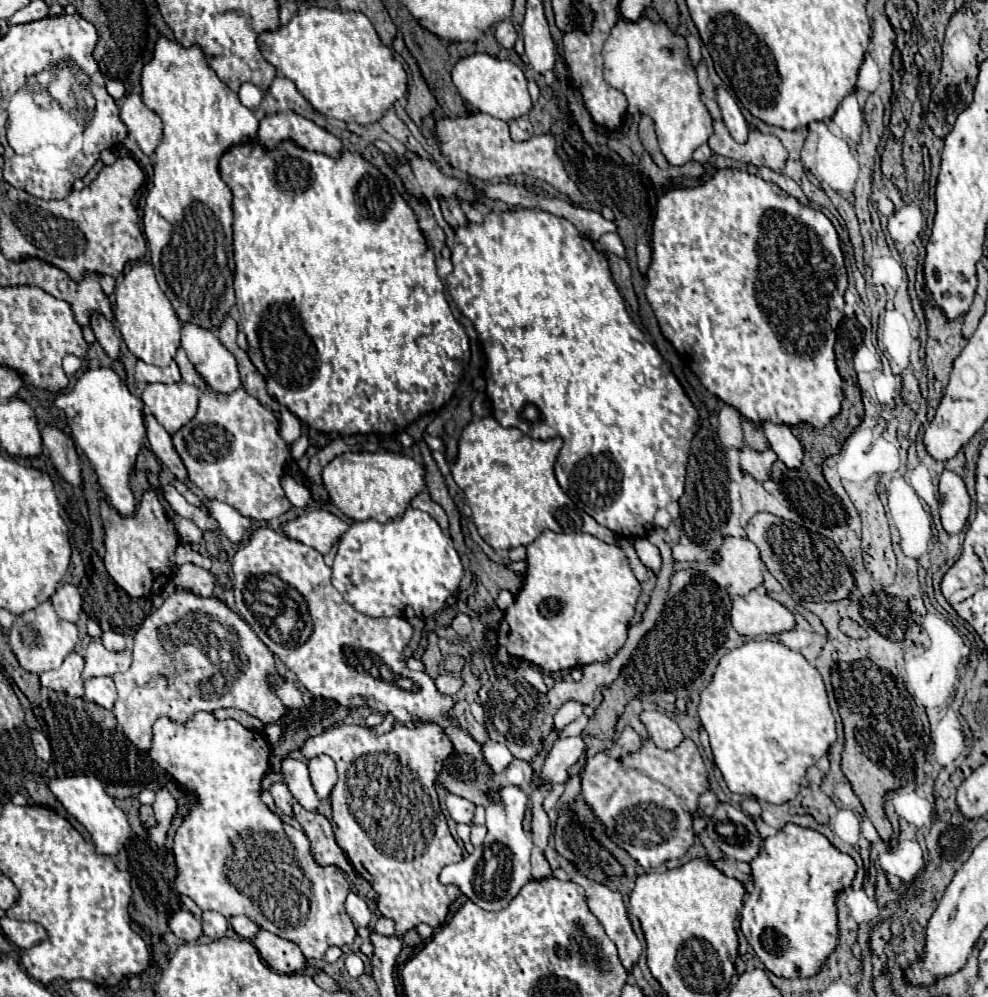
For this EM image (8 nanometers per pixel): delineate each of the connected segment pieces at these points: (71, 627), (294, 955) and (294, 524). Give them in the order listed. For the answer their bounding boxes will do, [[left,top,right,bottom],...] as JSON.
[[9,601,79,675],[253,929,307,975],[283,509,349,555]]

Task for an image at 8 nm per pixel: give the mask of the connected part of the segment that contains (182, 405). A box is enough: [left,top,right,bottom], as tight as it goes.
[141,381,201,433]

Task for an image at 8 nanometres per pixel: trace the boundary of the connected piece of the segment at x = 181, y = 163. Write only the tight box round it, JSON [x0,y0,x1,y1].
[141,39,259,329]

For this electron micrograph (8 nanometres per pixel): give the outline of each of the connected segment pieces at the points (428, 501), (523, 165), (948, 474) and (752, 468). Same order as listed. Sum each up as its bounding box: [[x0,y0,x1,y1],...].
[[411,491,449,535],[437,113,587,205],[939,469,971,535],[739,447,777,483]]

